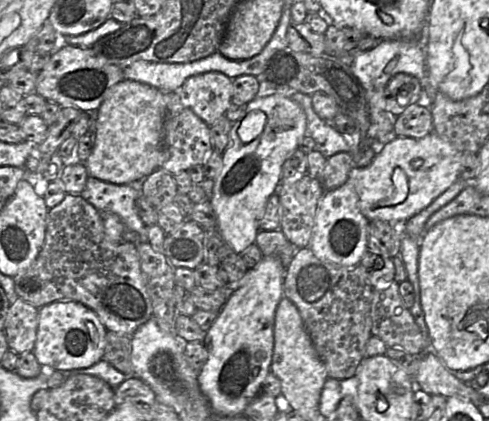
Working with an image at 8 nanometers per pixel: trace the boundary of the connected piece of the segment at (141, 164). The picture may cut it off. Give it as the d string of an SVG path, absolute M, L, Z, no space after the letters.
M129 79L113 85L97 109L94 145L84 162L88 176L111 184L139 186L165 160L164 119L165 92Z

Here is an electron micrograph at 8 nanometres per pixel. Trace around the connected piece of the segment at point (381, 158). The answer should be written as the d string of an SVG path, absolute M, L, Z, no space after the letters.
M435 132L422 138L397 136L384 146L379 146L377 154L368 166L353 166L347 181L354 186L359 209L369 221L381 219L394 225L396 222L405 222L430 205L460 178L462 156L463 152Z

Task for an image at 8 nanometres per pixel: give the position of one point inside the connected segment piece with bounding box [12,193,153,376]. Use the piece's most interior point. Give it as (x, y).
(77, 262)

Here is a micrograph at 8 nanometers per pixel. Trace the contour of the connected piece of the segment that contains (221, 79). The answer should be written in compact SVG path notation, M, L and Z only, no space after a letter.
M217 71L197 74L186 79L178 94L184 106L211 126L232 102L232 79Z

